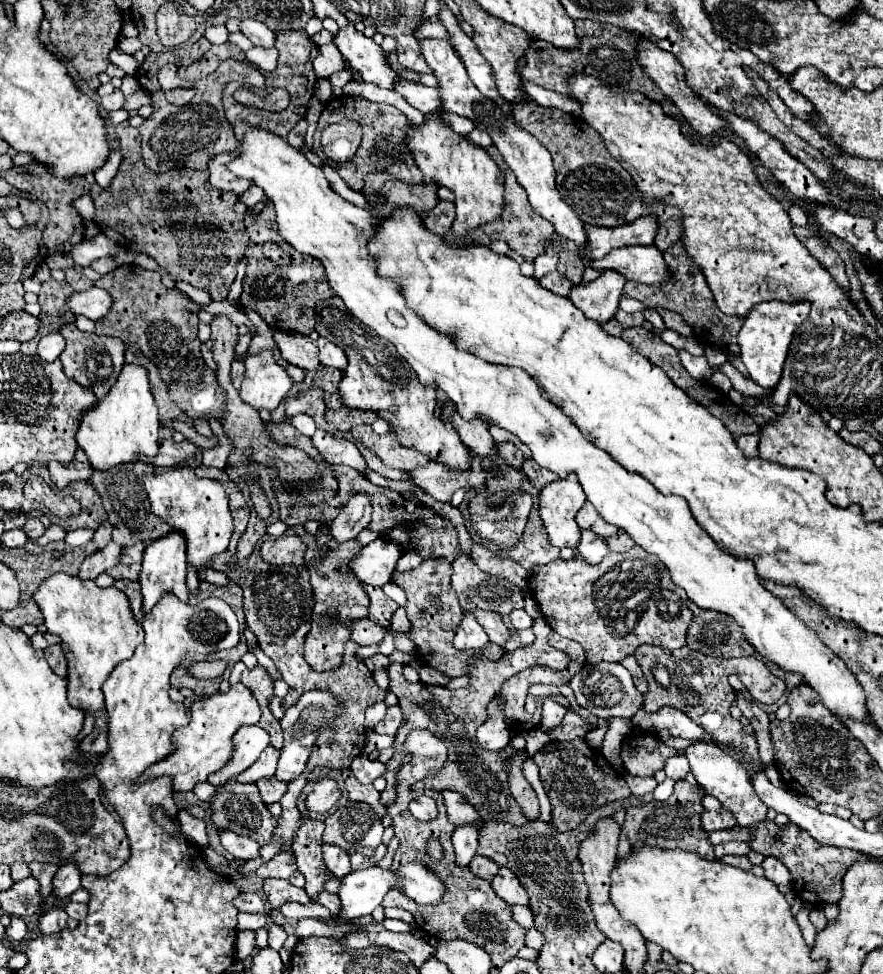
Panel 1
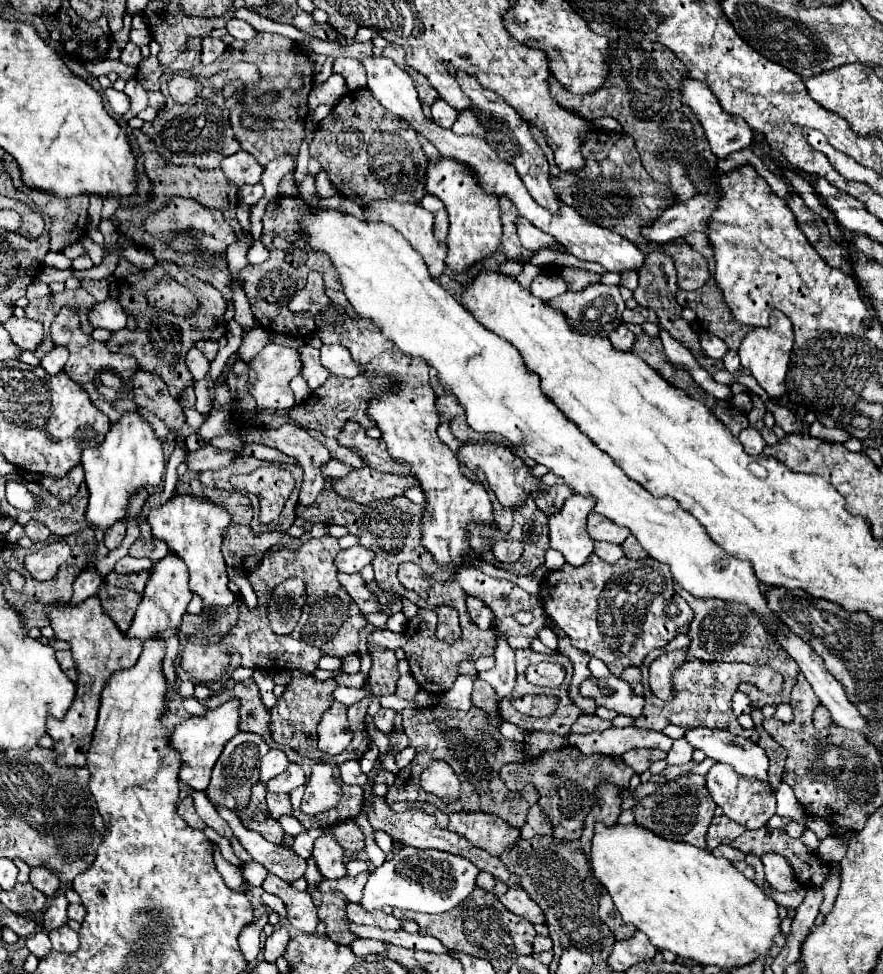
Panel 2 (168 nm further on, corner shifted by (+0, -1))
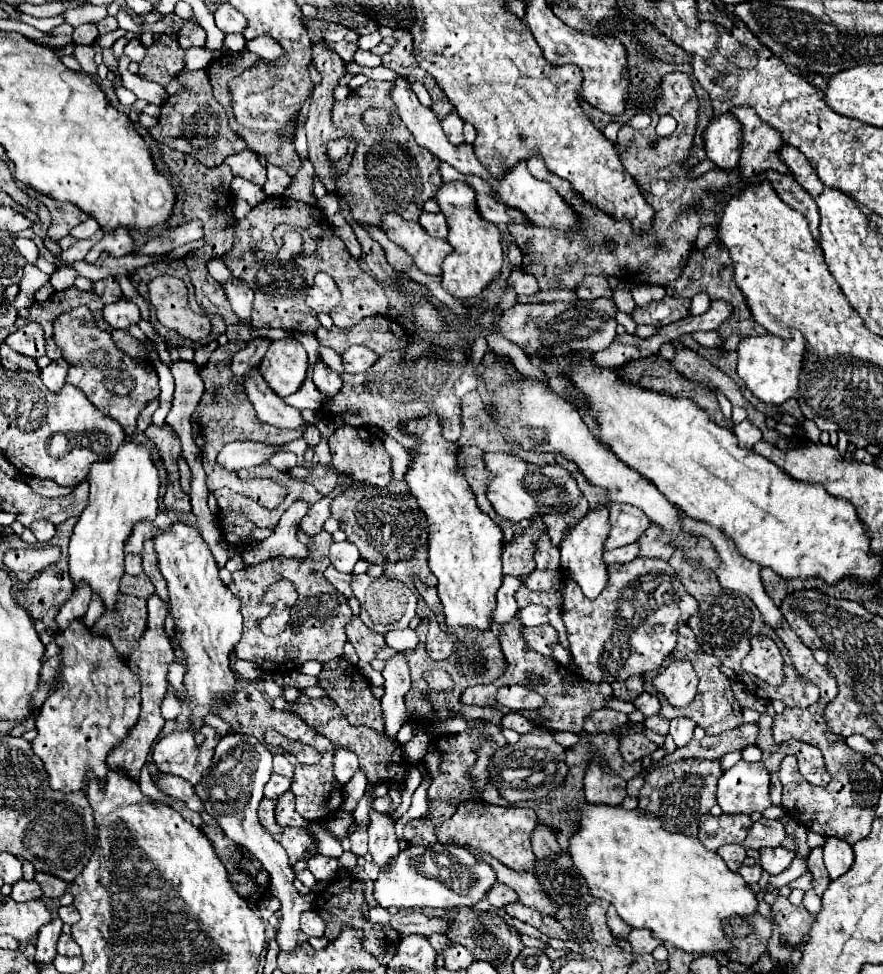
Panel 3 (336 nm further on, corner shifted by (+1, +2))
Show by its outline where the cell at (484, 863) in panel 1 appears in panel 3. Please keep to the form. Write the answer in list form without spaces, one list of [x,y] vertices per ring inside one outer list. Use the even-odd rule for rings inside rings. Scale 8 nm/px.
[[[496,883],[490,893],[488,893],[488,901],[494,905],[494,907],[506,907],[508,903],[516,903],[518,901],[518,895],[514,889],[510,889],[508,885],[502,885],[502,883]]]

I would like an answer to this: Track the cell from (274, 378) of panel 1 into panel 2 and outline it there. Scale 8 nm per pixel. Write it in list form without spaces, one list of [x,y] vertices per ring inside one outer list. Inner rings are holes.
[[[267,344],[257,354],[257,360],[249,364],[249,382],[247,382],[249,394],[255,398],[257,406],[263,410],[287,410],[295,404],[289,382],[299,374],[299,370],[301,370],[301,362],[299,362],[299,352],[295,348]]]

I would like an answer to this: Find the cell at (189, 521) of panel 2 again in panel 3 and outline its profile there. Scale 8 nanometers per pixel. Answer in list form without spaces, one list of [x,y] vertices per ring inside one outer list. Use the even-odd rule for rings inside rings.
[[[174,523],[170,531],[158,533],[154,537],[154,547],[158,553],[158,565],[160,571],[168,583],[168,593],[170,593],[170,615],[174,617],[176,629],[178,629],[178,647],[184,657],[184,687],[186,687],[186,697],[190,699],[190,729],[196,735],[196,745],[202,745],[204,735],[200,729],[204,727],[204,717],[206,715],[218,715],[216,713],[216,701],[222,703],[232,703],[232,693],[238,689],[238,675],[230,667],[230,653],[240,641],[242,635],[242,613],[240,613],[240,601],[228,591],[228,587],[222,583],[218,575],[218,565],[202,539],[202,535],[182,523]]]

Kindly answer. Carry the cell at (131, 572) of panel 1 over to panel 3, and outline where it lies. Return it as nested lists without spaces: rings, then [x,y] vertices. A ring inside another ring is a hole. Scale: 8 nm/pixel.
[[[144,573],[142,575],[124,575],[122,583],[120,583],[120,593],[148,599],[154,593],[154,585],[148,581],[148,577]]]

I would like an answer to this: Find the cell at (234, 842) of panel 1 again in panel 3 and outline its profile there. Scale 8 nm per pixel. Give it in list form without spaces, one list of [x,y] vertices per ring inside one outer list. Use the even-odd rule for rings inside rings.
[[[156,775],[156,785],[166,795],[184,801],[188,805],[188,809],[198,811],[198,813],[202,811],[202,801],[196,797],[196,793],[188,781],[182,781],[180,777],[172,777],[172,775]]]

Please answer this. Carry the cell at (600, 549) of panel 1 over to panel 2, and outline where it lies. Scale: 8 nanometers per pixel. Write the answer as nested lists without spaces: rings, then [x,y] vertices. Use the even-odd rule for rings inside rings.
[[[595,542],[595,550],[593,550],[601,560],[605,560],[605,562],[609,562],[609,564],[613,564],[613,562],[617,562],[621,556],[623,556],[623,550],[621,550],[621,546],[617,546],[617,544],[605,544],[605,542]]]

